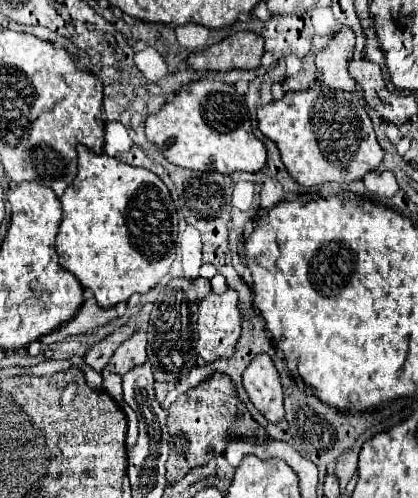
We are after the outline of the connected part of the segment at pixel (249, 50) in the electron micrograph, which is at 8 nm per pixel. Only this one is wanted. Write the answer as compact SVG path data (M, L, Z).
M239 31L211 45L205 51L191 53L187 65L195 71L233 71L255 69L261 65L263 39L251 31Z

